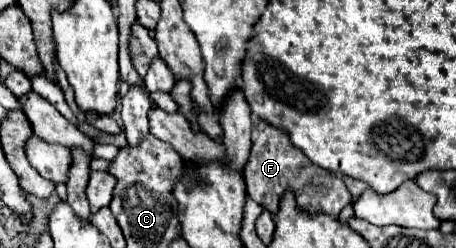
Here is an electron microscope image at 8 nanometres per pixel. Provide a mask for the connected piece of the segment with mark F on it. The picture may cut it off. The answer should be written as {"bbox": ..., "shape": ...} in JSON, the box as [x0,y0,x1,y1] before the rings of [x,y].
{"bbox":[243,119,351,217],"shape":[[[255,119],[255,131],[257,131],[257,135],[253,141],[251,157],[243,169],[243,177],[245,177],[249,197],[253,201],[257,201],[263,209],[275,213],[281,195],[287,189],[293,189],[295,197],[297,197],[297,205],[301,209],[309,211],[311,215],[323,211],[331,217],[339,217],[339,211],[351,203],[351,193],[345,187],[343,177],[313,165],[305,157],[305,153],[291,143],[287,131],[273,127],[263,119]]]}

